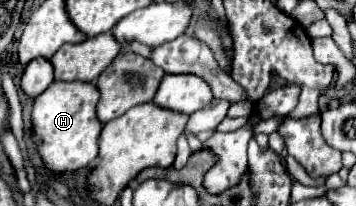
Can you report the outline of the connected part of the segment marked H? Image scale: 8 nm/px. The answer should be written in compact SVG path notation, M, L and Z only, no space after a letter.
M52 82L32 106L32 140L44 162L44 168L60 176L86 168L98 156L98 136L102 124L96 118L98 88L90 82Z

